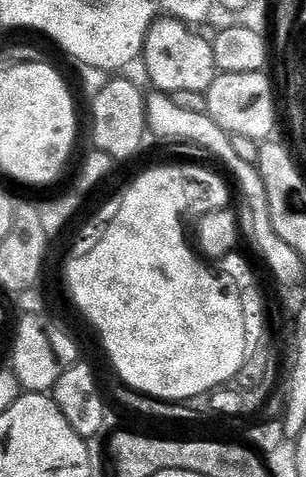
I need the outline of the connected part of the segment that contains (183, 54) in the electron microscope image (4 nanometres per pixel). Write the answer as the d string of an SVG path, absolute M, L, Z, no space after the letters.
M159 17L147 30L143 42L141 63L147 66L147 75L158 92L179 93L175 91L199 91L206 93L217 74L211 39L198 35L194 26L182 19Z

